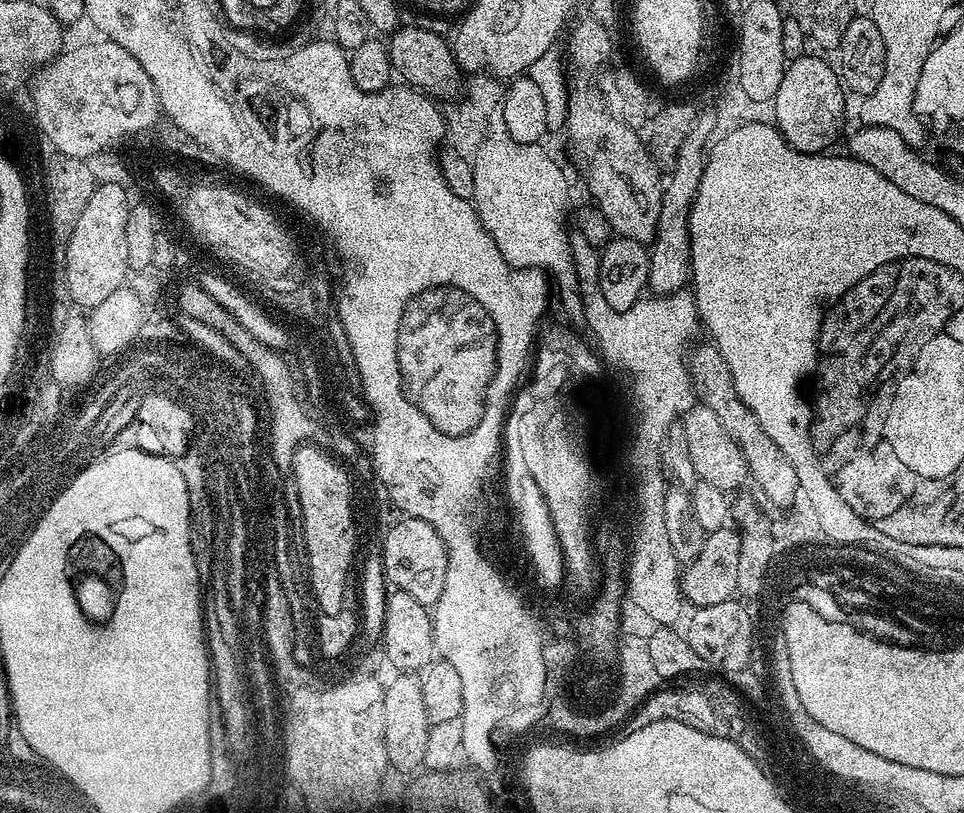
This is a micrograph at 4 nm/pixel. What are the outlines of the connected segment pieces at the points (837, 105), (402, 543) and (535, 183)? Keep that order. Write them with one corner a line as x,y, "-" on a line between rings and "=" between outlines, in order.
805,54
791,61
782,74
782,86
778,86
775,103
775,127
790,146
800,152
827,153
828,148
840,136
844,124
844,96
846,89
838,75
824,60
=
404,516
401,524
392,524
388,533
383,533
384,575
387,583
393,589
402,588
412,592
429,606
434,606
444,589
446,582
446,566
448,565
448,551
434,526
430,522
420,520
417,516
=
473,75
470,79
470,104
466,110
460,109
462,124
450,126
450,130
462,130
468,120
485,120
488,125
490,144
484,144
478,156
476,198
473,201
480,221
509,265
539,268
549,275
555,297
557,294
560,308
566,316
565,321
573,329
585,329
581,286
569,248
570,186
543,143
517,142
506,130
505,118
500,113
505,106
507,85
501,79
488,76

